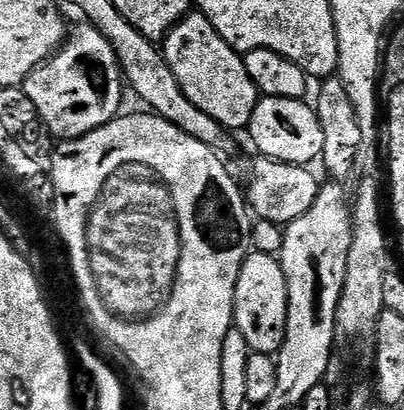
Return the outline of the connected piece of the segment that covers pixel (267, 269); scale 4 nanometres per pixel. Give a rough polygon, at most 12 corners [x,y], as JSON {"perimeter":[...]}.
{"perimeter":[[253,251],[233,321],[250,352],[284,345],[289,289],[280,258]]}

